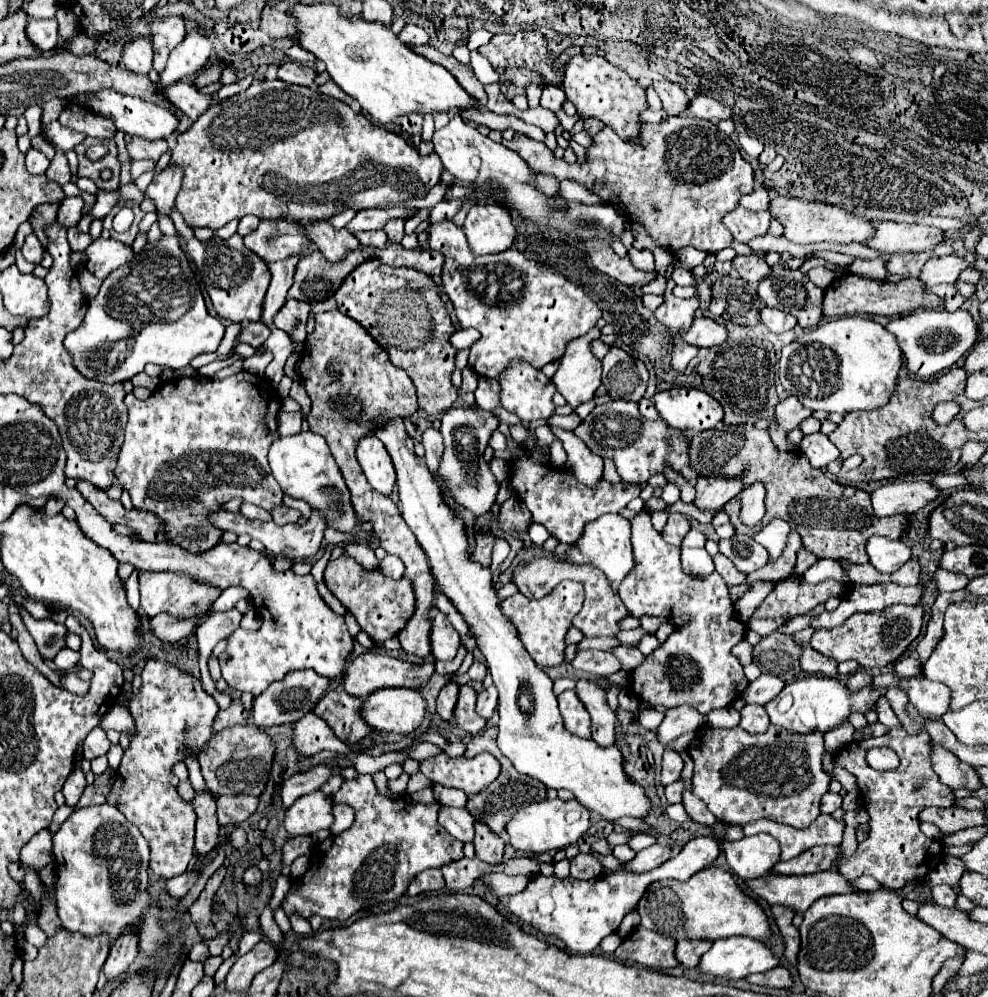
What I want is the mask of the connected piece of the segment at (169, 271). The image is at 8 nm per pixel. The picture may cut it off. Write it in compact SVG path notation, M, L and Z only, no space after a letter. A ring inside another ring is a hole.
M161 237L155 243L147 243L141 253L135 253L127 265L121 265L103 281L95 299L89 301L87 313L79 329L67 333L63 345L71 353L75 369L83 377L91 377L101 383L123 383L141 373L147 363L167 365L181 369L199 353L211 353L219 347L225 327L217 317L211 317L205 309L205 301L191 269L187 255L181 249L179 237Z

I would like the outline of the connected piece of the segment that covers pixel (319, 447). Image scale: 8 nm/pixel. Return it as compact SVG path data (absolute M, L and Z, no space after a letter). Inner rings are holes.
M301 431L291 437L279 437L269 447L269 467L283 493L293 499L303 499L311 507L317 507L327 517L327 525L331 525L335 531L351 533L355 529L357 517L349 501L349 489L321 435Z

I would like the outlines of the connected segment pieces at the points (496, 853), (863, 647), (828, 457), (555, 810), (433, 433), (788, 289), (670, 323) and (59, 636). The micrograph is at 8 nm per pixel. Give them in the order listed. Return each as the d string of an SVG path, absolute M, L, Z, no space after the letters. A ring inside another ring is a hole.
M475 823L475 839L473 839L473 845L475 845L475 855L481 861L487 861L491 865L501 863L505 841L503 841L501 835L495 835L487 825Z
M891 605L879 613L855 613L843 625L833 629L817 629L809 645L835 661L855 659L863 669L883 669L895 663L921 633L921 605Z
M825 433L805 435L803 441L799 443L799 449L801 449L801 453L805 453L809 457L809 463L815 469L823 469L823 467L827 467L827 463L831 463L839 457L839 449L829 441L829 437Z
M545 799L541 803L527 805L519 809L511 821L505 825L505 831L509 835L509 843L515 851L541 855L551 849L561 849L567 845L577 843L587 829L591 827L591 815L579 801L561 801L561 799Z
M429 427L425 433L423 433L423 447L425 447L425 461L427 461L427 467L431 469L431 473L437 475L437 469L439 469L439 461L441 461L441 455L443 455L443 437L437 429Z
M781 261L771 267L771 277L759 281L761 301L797 317L801 327L813 327L821 321L823 289L807 279L801 269L787 269Z
M665 293L665 303L655 309L655 317L667 325L673 333L673 339L677 339L679 329L687 329L693 323L695 311L699 309L699 299L677 299L671 293Z
M19 609L19 615L21 615L25 629L31 633L31 637L43 657L53 659L65 647L65 637L67 637L65 625L55 623L51 619L35 619L25 609ZM51 639L53 639L53 643L49 645Z

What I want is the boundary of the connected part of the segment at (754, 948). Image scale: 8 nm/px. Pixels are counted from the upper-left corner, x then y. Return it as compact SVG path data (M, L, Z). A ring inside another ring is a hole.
M727 937L713 941L713 947L701 957L699 969L713 977L743 979L777 965L779 959L761 941L751 937Z

